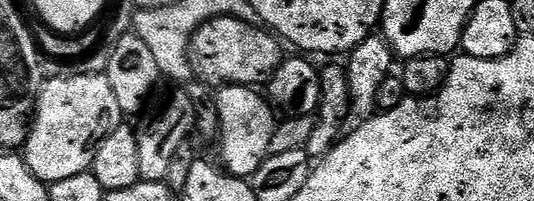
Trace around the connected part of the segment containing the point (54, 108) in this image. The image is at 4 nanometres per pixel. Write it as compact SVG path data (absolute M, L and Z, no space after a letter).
M98 74L98 76L56 76L53 80L45 79L40 89L40 95L36 97L36 110L28 130L28 138L22 145L23 158L33 174L47 185L58 182L62 178L70 178L70 174L82 174L91 169L92 154L96 151L97 144L106 139L120 123L122 123L122 113L118 106L118 99L116 99L114 90L111 89L110 82L104 74Z

